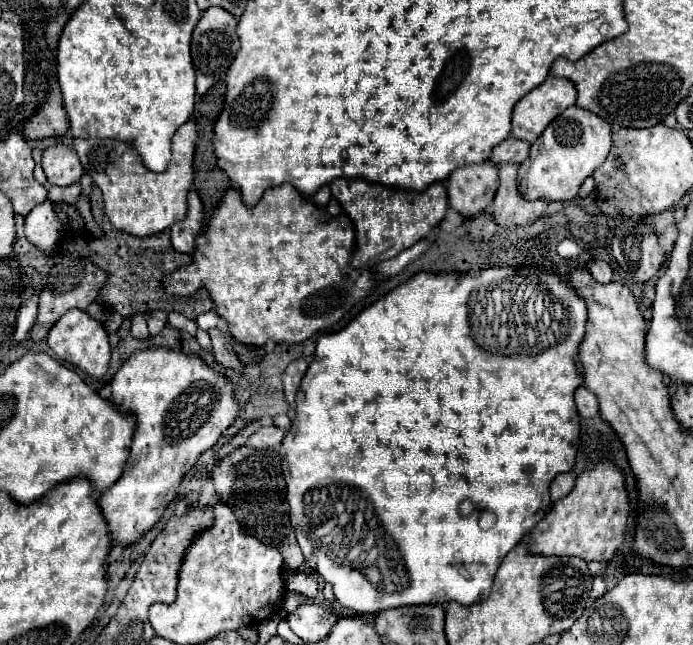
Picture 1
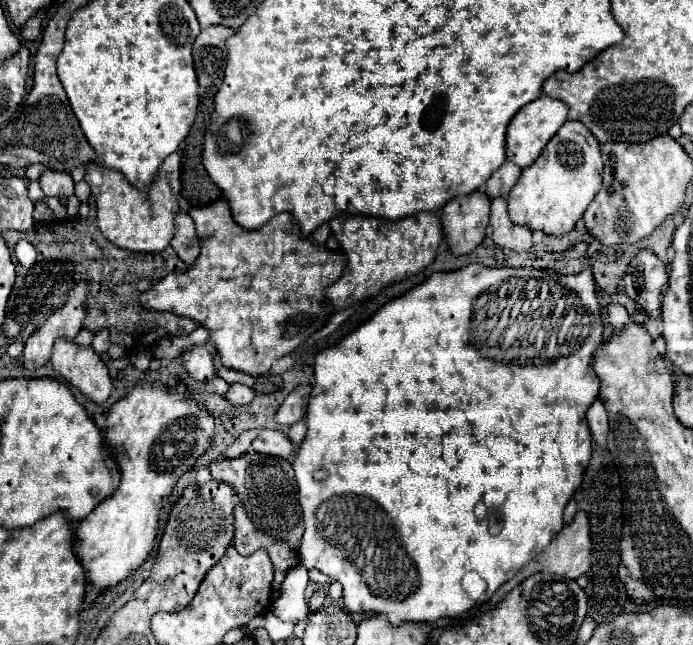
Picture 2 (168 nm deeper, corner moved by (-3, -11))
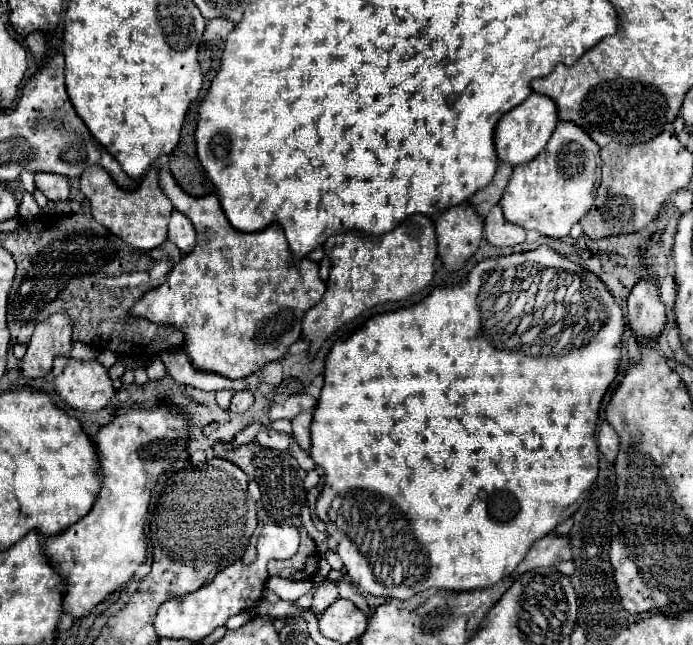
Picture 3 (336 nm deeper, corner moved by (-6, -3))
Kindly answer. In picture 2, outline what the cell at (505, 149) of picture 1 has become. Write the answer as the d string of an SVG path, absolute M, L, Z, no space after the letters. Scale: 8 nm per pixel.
M506 160L506 162L488 178L488 182L486 182L486 186L484 186L486 196L488 196L488 198L498 198L498 196L506 198L508 192L510 192L510 188L516 184L516 180L518 180L520 174L522 174L522 168L518 168L518 166L516 166L514 162L510 162L510 160Z

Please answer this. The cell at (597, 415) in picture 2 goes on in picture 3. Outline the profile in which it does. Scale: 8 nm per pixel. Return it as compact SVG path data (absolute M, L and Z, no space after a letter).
M607 422L599 426L597 442L599 442L601 454L603 454L609 462L613 462L615 456L617 456L617 450L619 450L619 438L617 438L617 432L615 432Z

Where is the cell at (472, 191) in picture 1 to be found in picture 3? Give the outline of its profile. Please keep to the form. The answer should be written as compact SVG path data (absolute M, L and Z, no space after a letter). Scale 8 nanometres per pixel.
M465 202L455 208L447 208L435 220L439 256L447 270L457 270L479 248L483 238L483 218L473 204Z

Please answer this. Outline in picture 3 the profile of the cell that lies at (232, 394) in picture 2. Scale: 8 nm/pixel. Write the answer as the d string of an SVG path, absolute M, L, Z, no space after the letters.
M237 390L231 398L231 410L233 412L245 412L253 404L253 392L251 390Z

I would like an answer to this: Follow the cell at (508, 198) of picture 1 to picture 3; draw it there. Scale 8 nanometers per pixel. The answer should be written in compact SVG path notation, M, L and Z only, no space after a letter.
M493 206L489 216L485 216L485 238L493 246L517 246L525 242L525 228L505 220L501 206Z

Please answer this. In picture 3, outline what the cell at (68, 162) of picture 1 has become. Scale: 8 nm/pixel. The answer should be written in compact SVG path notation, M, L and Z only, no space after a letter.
M37 172L37 174L35 174L35 186L37 186L51 202L67 200L67 198L69 198L69 192L71 192L69 178L61 176L61 174Z

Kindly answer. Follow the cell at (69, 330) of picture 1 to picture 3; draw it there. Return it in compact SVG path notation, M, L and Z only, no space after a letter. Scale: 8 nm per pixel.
M59 354L53 362L53 376L55 376L55 380L53 380L55 390L59 392L61 400L65 400L65 404L69 404L71 408L97 412L97 410L105 408L115 394L107 368L103 364L99 364L97 360L77 360L77 358Z

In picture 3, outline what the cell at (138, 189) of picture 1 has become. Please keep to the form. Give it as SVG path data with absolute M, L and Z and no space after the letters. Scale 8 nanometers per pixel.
M89 166L81 174L81 192L89 198L91 202L91 214L93 218L109 228L115 236L131 244L133 248L139 250L151 250L161 246L167 240L167 222L173 212L171 200L165 196L165 192L159 186L159 168L151 168L141 184L133 190L121 188L115 184L111 174L103 166Z

